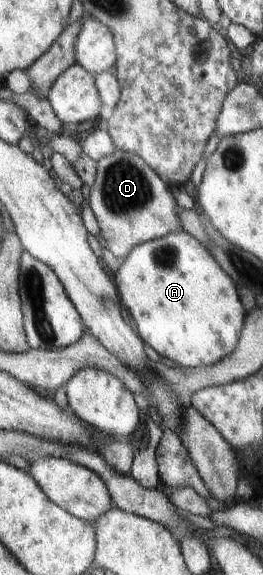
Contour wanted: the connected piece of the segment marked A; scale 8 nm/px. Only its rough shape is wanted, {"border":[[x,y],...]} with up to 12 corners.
{"border":[[185,230],[115,272],[142,341],[200,369],[230,357],[237,285]]}

